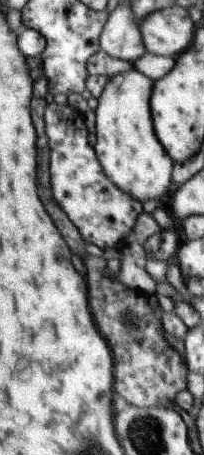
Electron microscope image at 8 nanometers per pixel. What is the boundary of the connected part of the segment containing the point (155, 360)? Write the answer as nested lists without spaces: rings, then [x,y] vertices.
[[[43,67],[40,69],[41,78],[36,83],[36,101],[32,101],[32,113],[36,113],[36,129],[38,129],[38,137],[40,137],[40,197],[44,197],[44,205],[48,205],[48,213],[52,213],[52,219],[56,221],[56,225],[60,225],[60,231],[64,231],[64,237],[68,241],[68,245],[71,247],[73,253],[76,253],[84,263],[86,267],[90,269],[90,289],[92,289],[92,313],[96,313],[96,323],[100,325],[100,331],[106,335],[108,341],[112,344],[112,351],[118,355],[118,351],[126,351],[126,361],[120,361],[116,363],[116,393],[122,396],[128,403],[131,404],[132,408],[161,408],[167,407],[172,409],[171,405],[175,401],[175,395],[182,390],[187,389],[187,365],[186,359],[180,356],[166,341],[166,335],[164,335],[165,327],[163,326],[163,313],[162,308],[157,308],[150,305],[149,293],[140,291],[140,289],[129,288],[128,285],[121,284],[121,281],[117,281],[111,276],[110,271],[107,269],[108,260],[88,253],[86,249],[86,241],[83,238],[83,234],[76,227],[75,222],[68,217],[68,214],[63,210],[63,207],[56,201],[55,193],[52,187],[51,180],[51,169],[50,169],[50,149],[51,141],[48,141],[48,135],[46,135],[46,123],[44,123],[45,109],[48,103],[46,103],[46,93],[49,92],[49,83],[46,76],[43,73]]]

